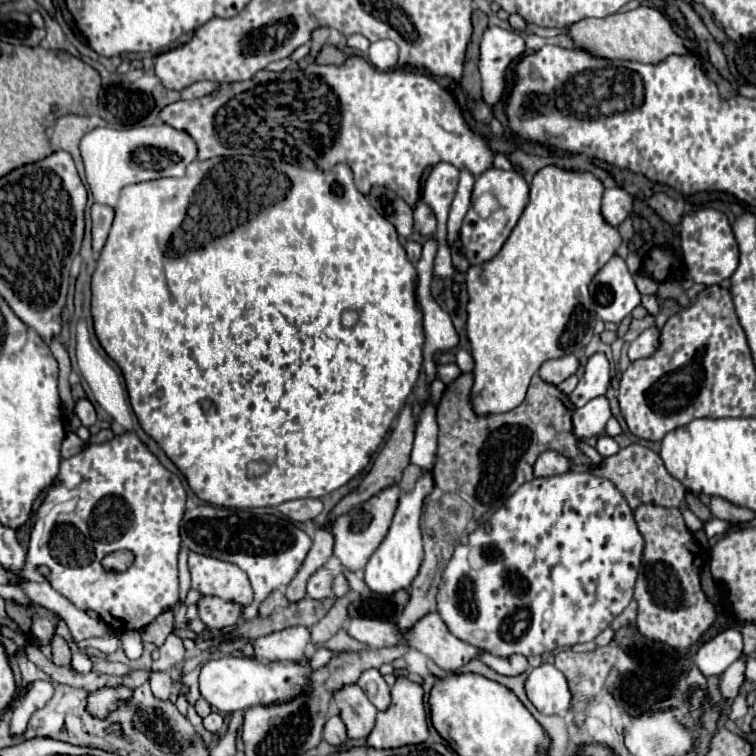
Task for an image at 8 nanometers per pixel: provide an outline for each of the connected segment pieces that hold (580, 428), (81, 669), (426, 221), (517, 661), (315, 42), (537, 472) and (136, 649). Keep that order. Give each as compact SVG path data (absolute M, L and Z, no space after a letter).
M605 395L595 397L587 405L575 409L575 413L573 413L573 433L579 439L597 437L597 435L603 433L609 417L611 417L611 409L609 409L607 397Z
M73 653L73 657L71 657L71 669L77 671L77 673L89 673L93 669L93 663L91 663L91 659L87 655Z
M417 201L415 209L413 209L413 229L419 235L429 237L435 233L435 227L437 227L437 219L433 217L431 209L423 201Z
M481 651L479 657L485 665L489 665L493 671L497 671L501 675L519 675L529 667L529 663L523 655L511 655L509 659L503 659L503 657L491 655L489 651Z
M319 27L319 29L315 29L315 31L311 33L311 51L309 51L309 59L313 59L313 57L319 53L319 49L323 47L323 43L325 43L327 37L329 37L329 31L323 29L323 27Z
M541 453L533 465L533 475L535 477L553 477L553 475L561 475L565 471L569 471L571 461L565 461L565 457L561 457L559 453Z
M127 631L125 635L121 635L121 647L129 659L139 659L143 651L141 635L137 631Z

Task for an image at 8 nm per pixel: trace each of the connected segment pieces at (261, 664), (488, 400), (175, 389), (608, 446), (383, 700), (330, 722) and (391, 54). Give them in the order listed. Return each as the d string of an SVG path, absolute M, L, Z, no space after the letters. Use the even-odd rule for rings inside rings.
M229 655L221 659L211 659L201 667L199 691L201 691L201 697L215 709L233 713L239 709L245 711L257 703L271 705L271 703L293 699L307 685L309 673L311 669L305 665L305 659L295 663L269 663L269 661L241 659L241 657Z
M547 165L539 171L529 185L529 203L501 251L481 267L469 267L467 271L467 335L475 359L471 401L477 415L515 409L525 399L529 381L543 361L577 353L587 345L585 337L593 337L595 327L589 283L597 269L601 269L621 245L619 231L601 215L601 195L605 187L593 173L563 169L557 165Z
M237 155L237 157L213 157L207 161L193 161L187 167L187 175L181 179L169 177L169 179L157 179L157 181L143 181L137 185L127 185L121 191L121 199L115 207L115 219L107 237L105 247L101 249L99 261L97 261L97 269L93 273L93 281L91 281L91 289L93 289L93 303L91 303L91 311L93 311L93 319L95 319L95 333L97 339L101 341L103 349L107 351L107 355L121 367L121 373L125 377L127 383L127 393L129 393L129 401L131 407L139 419L139 425L143 427L143 431L155 439L159 443L159 447L165 451L165 455L177 465L177 469L185 475L191 491L201 499L207 501L211 505L217 507L239 507L239 509L247 509L247 507L277 507L285 501L291 499L303 499L303 497L323 497L335 489L339 489L341 485L345 485L349 479L353 479L359 471L363 471L367 467L367 463L371 461L371 455L377 451L377 447L381 445L383 437L387 435L393 419L399 415L399 411L405 405L407 395L411 393L419 373L421 373L421 365L423 365L423 343L425 343L425 335L423 335L423 315L415 297L415 267L409 263L407 253L403 249L403 245L399 243L399 235L393 229L393 225L381 217L365 199L363 193L357 191L355 183L353 183L353 173L349 169L349 165L339 163L329 171L321 171L321 169L305 169L305 167L295 167L283 161L269 161L263 157L255 157L255 155ZM343 311L357 311L359 319L353 327L343 327L341 323L341 315Z
M601 435L601 437L597 439L597 443L595 443L595 449L599 451L601 457L609 457L609 455L615 455L615 453L617 453L619 445L615 443L615 439L611 439L611 437L607 437L607 435Z
M367 669L361 673L357 685L367 693L369 701L381 711L381 709L387 709L389 707L389 701L391 701L391 695L389 695L389 685L385 683L383 675L377 671L377 669Z
M337 713L329 715L325 729L323 729L323 739L331 745L343 745L347 741L347 733L345 733L345 725L341 721L341 717Z
M391 39L375 41L375 43L371 43L367 57L377 69L389 71L389 69L397 67L397 45Z

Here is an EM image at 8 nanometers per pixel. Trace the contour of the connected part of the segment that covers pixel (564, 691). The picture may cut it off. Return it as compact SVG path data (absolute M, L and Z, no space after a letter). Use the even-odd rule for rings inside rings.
M543 663L529 671L525 679L525 693L535 709L543 715L557 715L559 711L565 711L571 701L563 673L549 663Z

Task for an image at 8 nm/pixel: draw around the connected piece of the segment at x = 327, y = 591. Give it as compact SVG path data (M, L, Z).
M321 567L307 583L307 597L325 599L327 595L333 595L331 585L333 585L333 573L329 569Z

